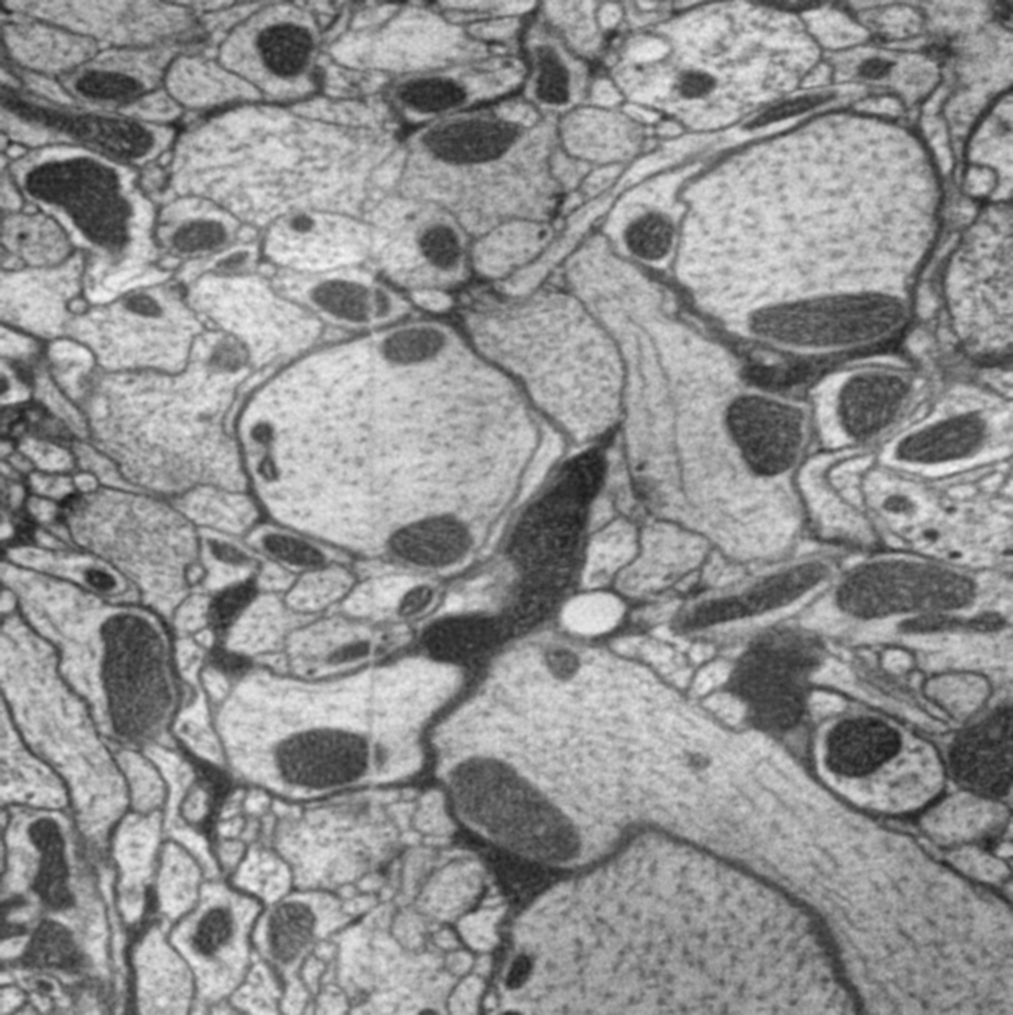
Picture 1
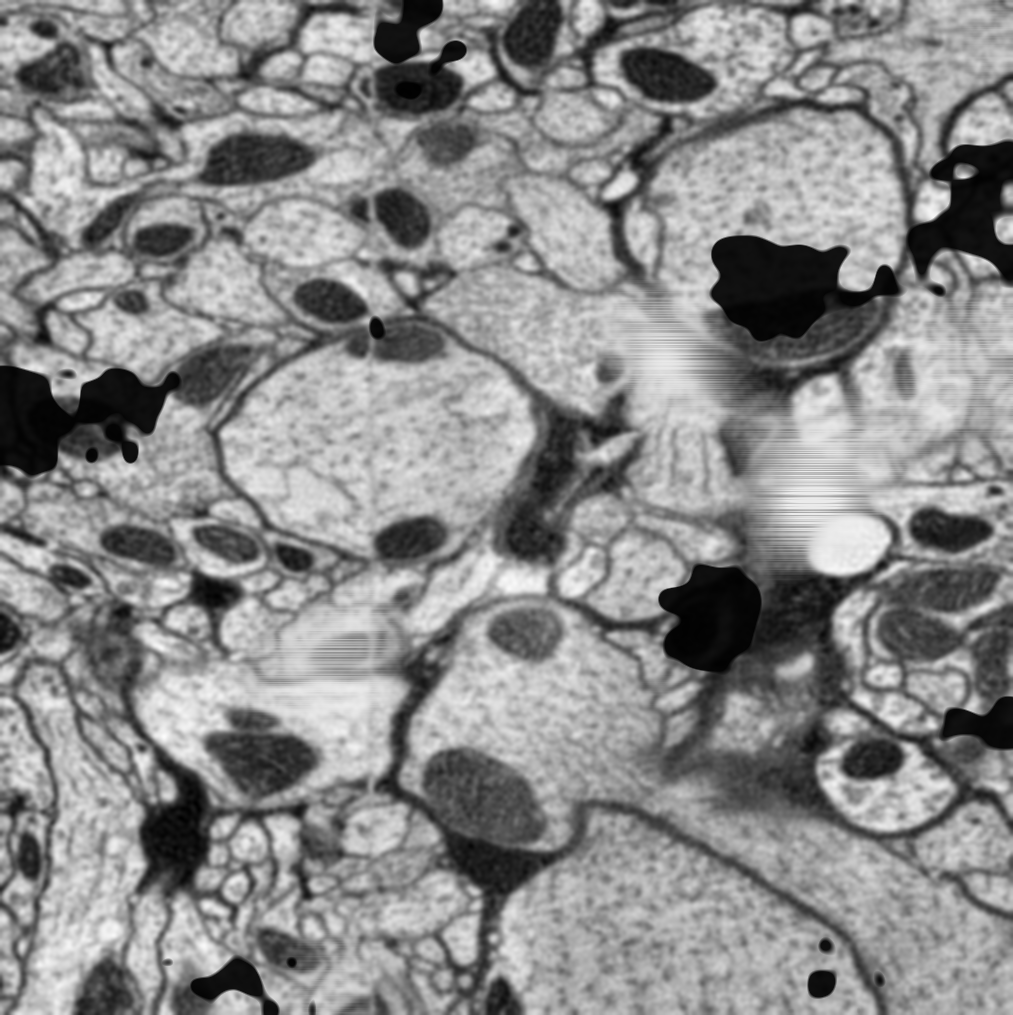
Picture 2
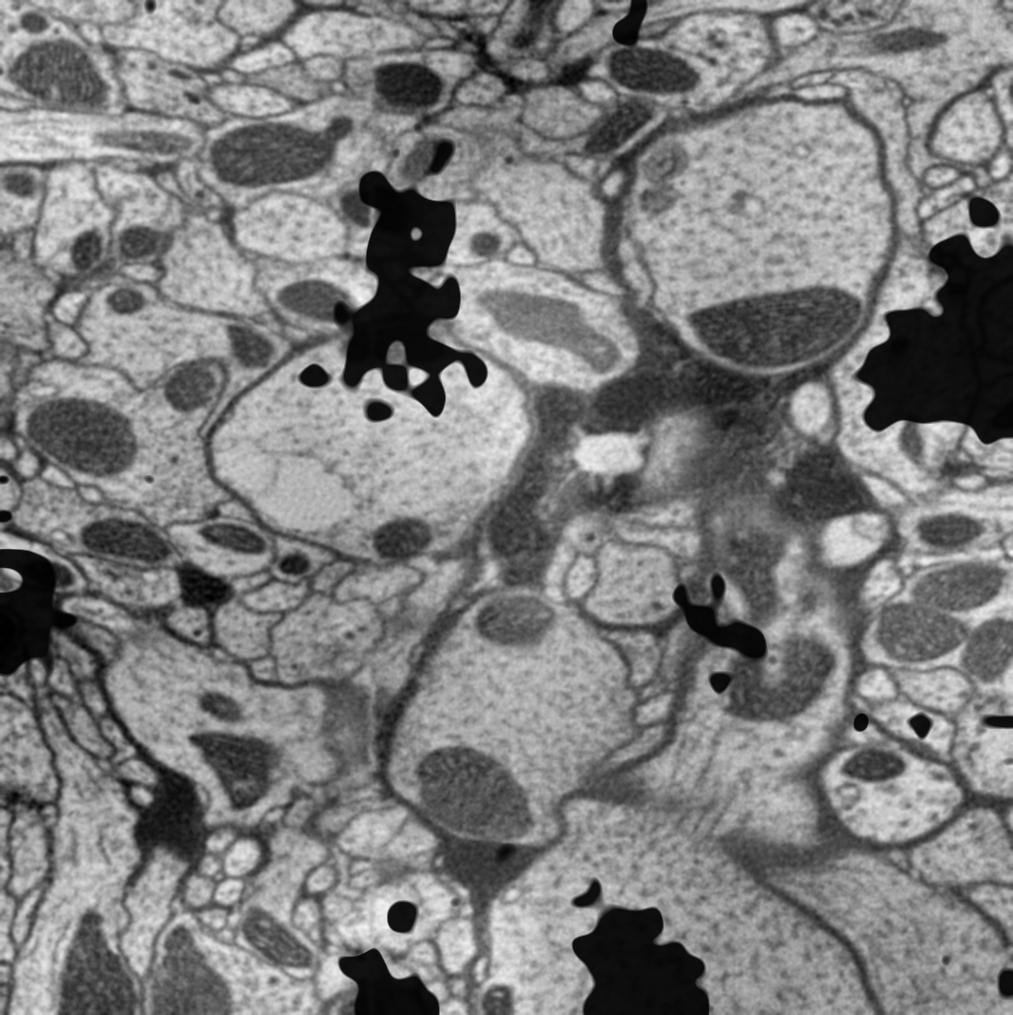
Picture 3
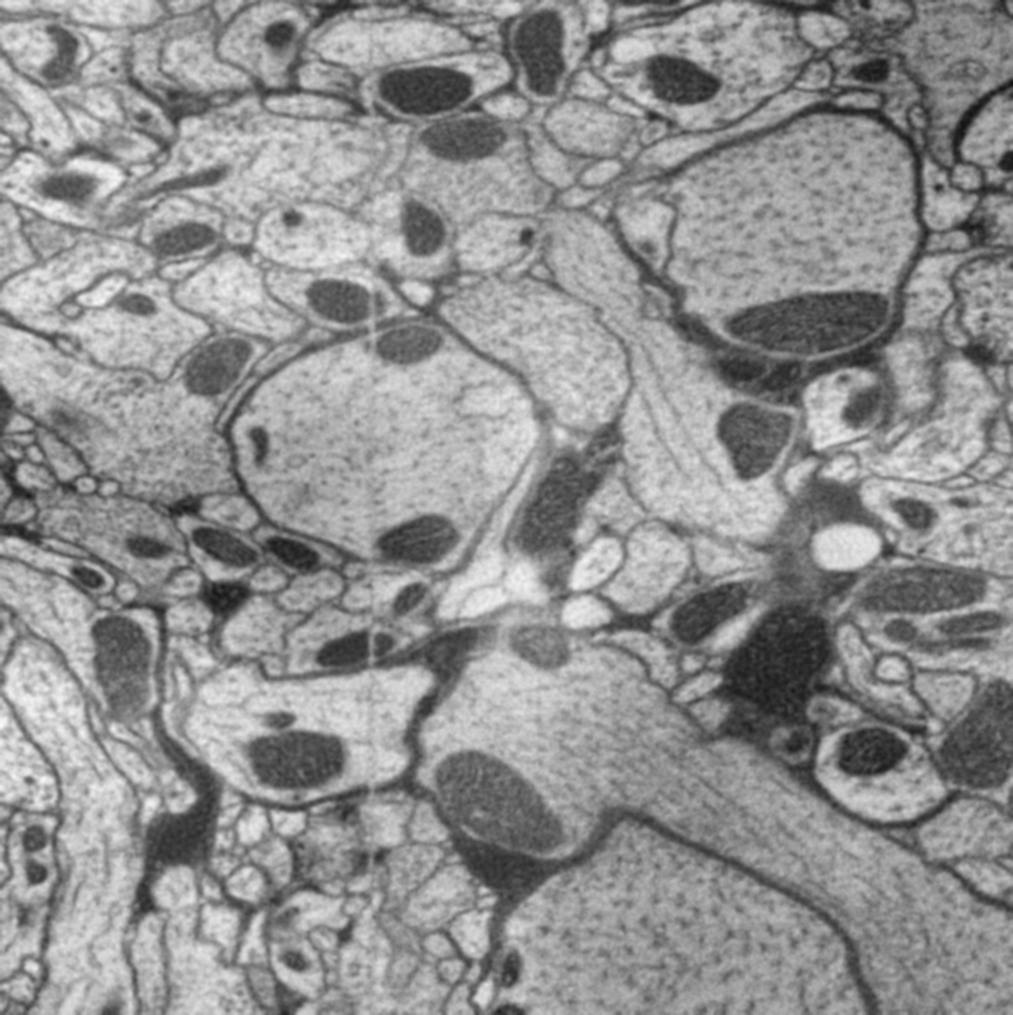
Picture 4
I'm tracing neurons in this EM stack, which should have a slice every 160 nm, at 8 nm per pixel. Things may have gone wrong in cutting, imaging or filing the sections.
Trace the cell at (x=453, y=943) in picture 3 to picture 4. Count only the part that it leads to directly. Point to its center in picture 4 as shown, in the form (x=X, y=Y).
(x=474, y=933)

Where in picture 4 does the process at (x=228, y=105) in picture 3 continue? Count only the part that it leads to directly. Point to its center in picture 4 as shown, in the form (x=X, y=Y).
(x=325, y=107)

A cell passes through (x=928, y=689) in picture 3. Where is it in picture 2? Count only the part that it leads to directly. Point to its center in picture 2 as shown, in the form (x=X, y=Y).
(x=944, y=691)

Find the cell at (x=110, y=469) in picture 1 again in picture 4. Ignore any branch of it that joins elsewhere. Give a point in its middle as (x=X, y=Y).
(x=66, y=464)

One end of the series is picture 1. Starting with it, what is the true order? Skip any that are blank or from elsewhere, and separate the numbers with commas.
1, 4, 2, 3

